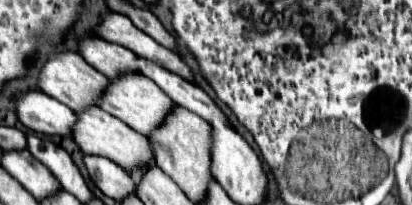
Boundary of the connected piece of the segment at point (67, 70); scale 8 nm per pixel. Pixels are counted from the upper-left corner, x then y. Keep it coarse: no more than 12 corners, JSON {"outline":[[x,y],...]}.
{"outline":[[77,52],[49,54],[39,90],[71,110],[93,106],[105,76]]}

